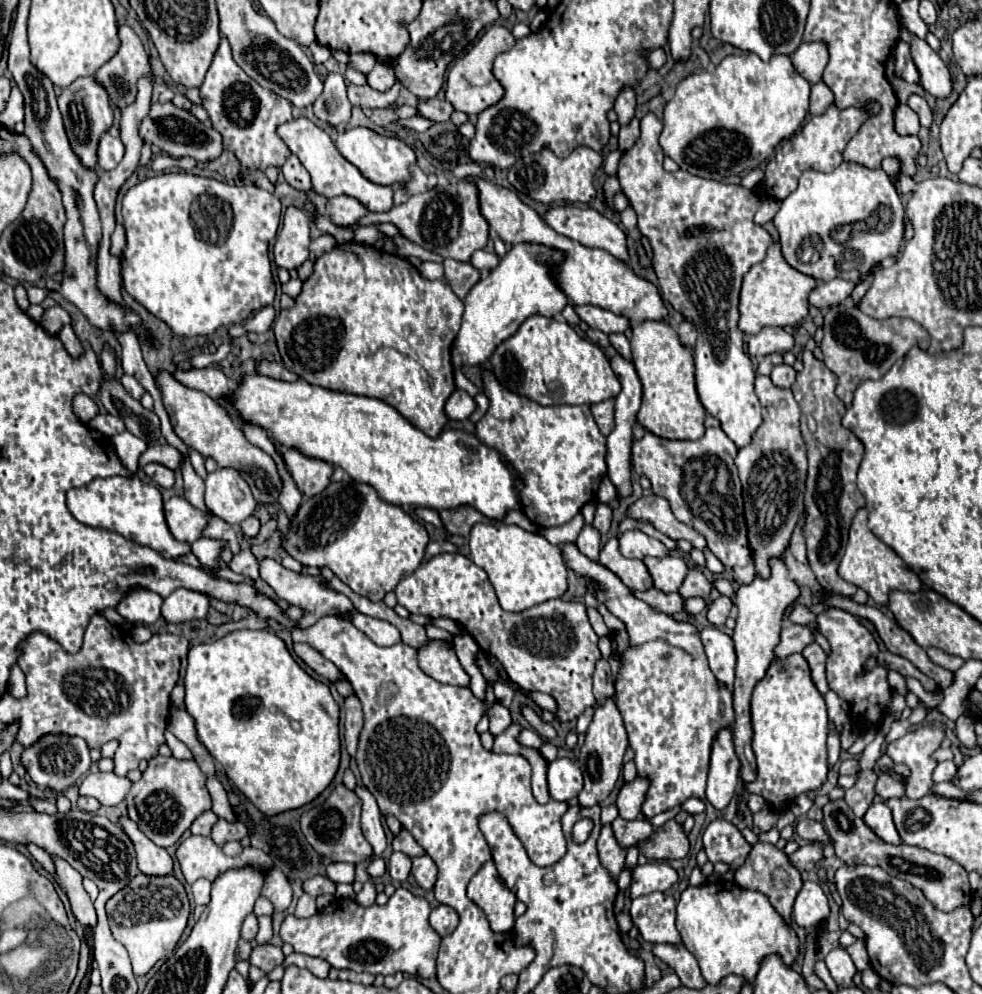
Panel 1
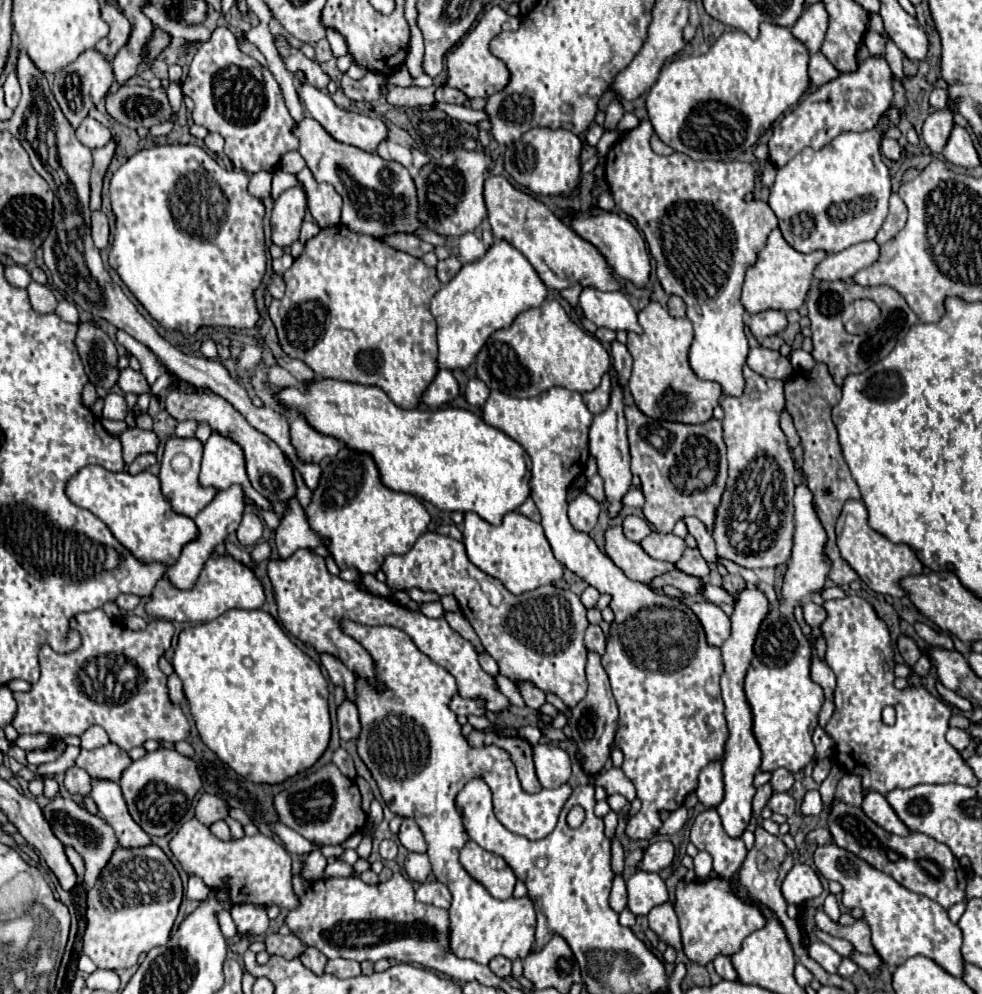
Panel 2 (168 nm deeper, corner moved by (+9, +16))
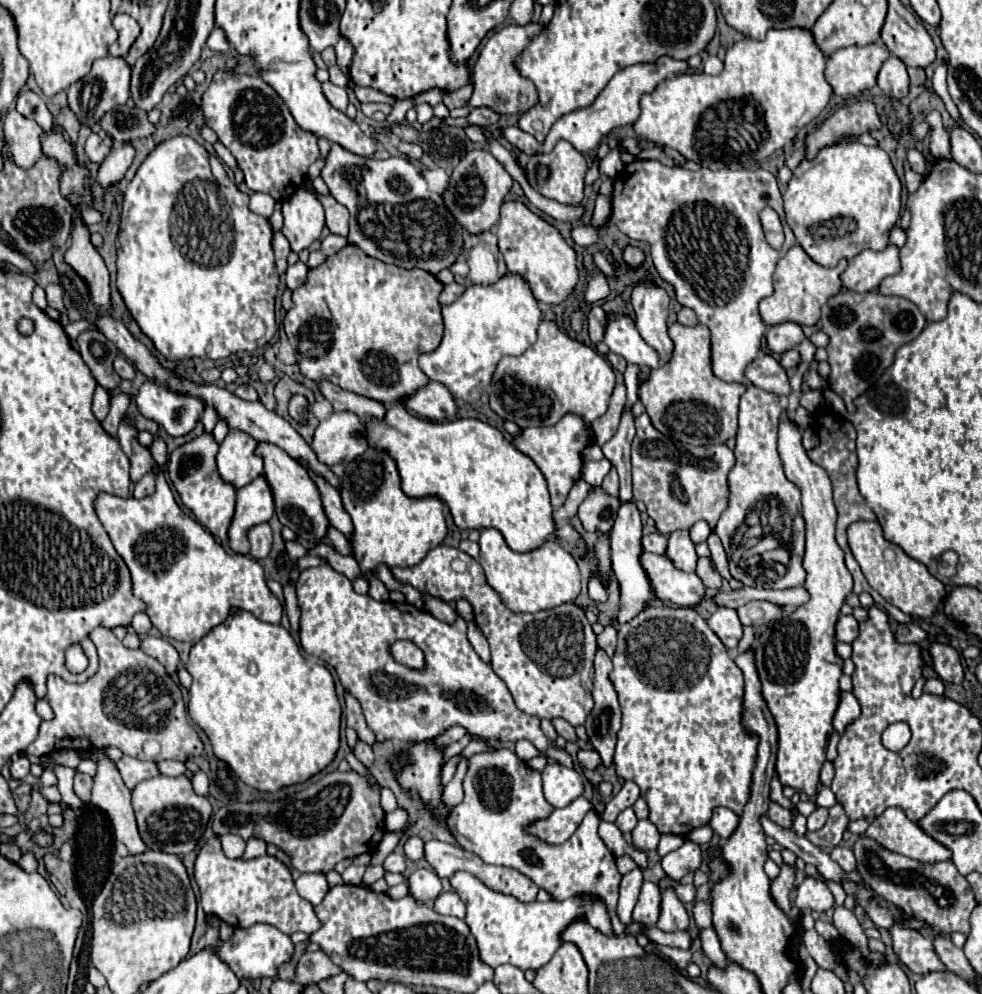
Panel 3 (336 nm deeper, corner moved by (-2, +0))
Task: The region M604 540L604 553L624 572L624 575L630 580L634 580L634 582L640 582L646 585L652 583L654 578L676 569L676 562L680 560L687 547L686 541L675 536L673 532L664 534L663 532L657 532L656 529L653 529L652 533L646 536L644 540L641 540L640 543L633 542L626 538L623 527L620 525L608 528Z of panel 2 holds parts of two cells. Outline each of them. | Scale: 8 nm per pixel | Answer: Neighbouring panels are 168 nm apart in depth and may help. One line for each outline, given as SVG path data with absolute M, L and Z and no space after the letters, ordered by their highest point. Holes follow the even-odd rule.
M620 525L608 528L604 540L604 553L634 582L649 585L654 578L676 569L675 564L652 559L639 542L626 538Z
M653 529L652 533L640 542L644 551L655 560L664 560L676 565L680 557L686 550L686 541L673 532L664 534Z

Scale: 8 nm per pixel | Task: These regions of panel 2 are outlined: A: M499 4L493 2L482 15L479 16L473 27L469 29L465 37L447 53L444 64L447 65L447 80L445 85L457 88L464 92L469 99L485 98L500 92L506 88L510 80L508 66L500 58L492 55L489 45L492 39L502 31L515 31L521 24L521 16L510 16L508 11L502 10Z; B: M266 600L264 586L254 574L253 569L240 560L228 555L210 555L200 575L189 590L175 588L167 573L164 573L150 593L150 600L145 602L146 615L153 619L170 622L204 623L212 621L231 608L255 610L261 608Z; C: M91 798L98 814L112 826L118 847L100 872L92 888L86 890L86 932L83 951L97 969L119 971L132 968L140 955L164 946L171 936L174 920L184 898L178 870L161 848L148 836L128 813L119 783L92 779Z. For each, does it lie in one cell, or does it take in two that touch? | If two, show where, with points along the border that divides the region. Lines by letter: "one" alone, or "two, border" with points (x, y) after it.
A: one
B: one
C: two, border (151, 843), (137, 847), (123, 847), (119, 845)

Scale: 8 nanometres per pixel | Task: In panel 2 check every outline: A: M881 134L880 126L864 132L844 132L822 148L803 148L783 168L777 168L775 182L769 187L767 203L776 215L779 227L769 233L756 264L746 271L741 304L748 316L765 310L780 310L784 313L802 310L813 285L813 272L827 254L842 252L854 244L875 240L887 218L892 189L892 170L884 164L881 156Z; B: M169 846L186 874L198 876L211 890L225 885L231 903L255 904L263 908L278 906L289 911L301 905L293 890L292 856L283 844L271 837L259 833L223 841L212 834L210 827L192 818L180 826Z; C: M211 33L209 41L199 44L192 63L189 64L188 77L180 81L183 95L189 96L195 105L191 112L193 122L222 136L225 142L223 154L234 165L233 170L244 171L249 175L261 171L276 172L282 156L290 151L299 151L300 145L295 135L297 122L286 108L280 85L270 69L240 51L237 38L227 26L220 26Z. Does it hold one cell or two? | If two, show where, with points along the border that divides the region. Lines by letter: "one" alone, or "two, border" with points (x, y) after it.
A: two, border (779, 227), (783, 237), (799, 251), (808, 253), (815, 249), (823, 249), (827, 253)
B: one
C: one

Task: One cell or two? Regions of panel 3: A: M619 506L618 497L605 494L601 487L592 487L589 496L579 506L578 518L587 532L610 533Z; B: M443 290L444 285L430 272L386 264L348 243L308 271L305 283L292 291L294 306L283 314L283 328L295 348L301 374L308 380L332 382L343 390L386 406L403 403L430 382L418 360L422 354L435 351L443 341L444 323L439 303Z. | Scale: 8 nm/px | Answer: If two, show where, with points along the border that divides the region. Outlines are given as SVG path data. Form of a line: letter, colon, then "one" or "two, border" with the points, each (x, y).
A: one
B: one

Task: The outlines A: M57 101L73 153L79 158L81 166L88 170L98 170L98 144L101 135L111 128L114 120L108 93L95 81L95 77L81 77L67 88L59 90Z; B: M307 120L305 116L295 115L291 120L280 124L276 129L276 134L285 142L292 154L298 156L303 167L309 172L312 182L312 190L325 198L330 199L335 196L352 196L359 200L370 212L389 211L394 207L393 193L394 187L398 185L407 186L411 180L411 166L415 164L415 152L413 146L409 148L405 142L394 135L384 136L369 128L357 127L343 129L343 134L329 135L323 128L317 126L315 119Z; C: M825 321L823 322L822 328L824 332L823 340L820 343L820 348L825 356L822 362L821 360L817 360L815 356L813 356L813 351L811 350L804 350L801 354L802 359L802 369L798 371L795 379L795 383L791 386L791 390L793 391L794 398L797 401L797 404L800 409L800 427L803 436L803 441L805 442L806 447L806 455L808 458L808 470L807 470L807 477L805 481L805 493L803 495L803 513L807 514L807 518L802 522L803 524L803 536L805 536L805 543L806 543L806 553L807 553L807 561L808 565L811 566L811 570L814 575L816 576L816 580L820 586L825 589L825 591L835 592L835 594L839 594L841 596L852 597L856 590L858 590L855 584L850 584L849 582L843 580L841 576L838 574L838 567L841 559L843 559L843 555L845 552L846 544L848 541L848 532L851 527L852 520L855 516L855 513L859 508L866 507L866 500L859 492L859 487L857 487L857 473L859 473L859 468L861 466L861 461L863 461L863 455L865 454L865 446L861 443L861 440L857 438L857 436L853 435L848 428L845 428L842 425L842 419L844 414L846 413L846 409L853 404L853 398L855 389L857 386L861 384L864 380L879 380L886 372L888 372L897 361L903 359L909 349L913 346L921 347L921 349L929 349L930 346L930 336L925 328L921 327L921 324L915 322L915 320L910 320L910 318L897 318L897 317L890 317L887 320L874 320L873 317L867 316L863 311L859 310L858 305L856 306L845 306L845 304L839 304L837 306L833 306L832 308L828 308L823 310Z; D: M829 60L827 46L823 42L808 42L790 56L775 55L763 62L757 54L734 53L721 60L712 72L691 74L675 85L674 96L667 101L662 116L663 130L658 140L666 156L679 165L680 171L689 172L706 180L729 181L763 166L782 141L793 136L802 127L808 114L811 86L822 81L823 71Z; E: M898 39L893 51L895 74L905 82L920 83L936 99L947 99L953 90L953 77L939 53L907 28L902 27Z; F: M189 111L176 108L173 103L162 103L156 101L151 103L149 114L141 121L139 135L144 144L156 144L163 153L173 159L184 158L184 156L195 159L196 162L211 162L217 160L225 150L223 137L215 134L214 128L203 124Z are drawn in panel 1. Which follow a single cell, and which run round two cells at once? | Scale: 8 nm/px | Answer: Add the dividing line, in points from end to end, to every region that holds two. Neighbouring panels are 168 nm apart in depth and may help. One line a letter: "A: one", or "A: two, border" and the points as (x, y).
A: one
B: two, border (334, 136), (333, 142), (338, 151), (369, 180), (393, 187)
C: two, border (822, 360), (837, 378), (835, 394), (842, 401), (845, 409)
D: two, border (790, 57), (792, 66), (811, 85)
E: two, border (900, 41), (906, 42), (909, 45), (909, 55), (919, 74), (920, 82)
F: one

